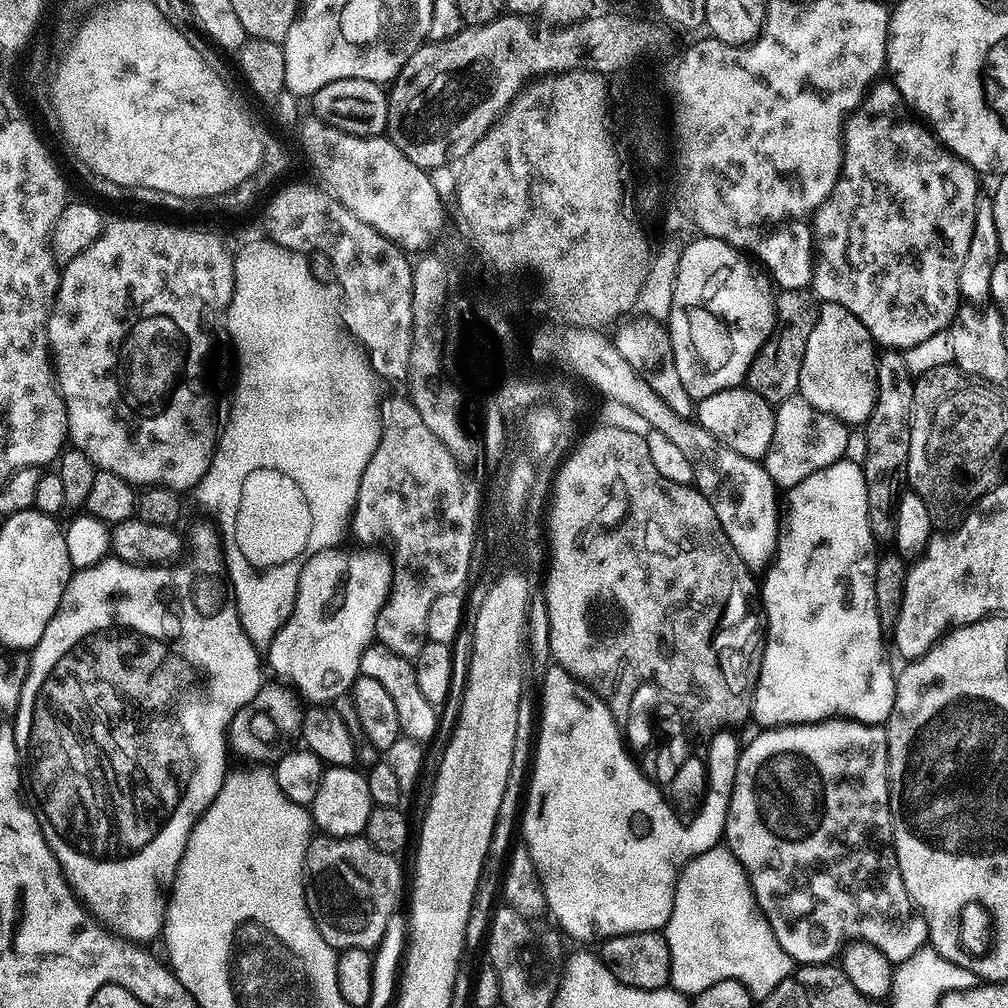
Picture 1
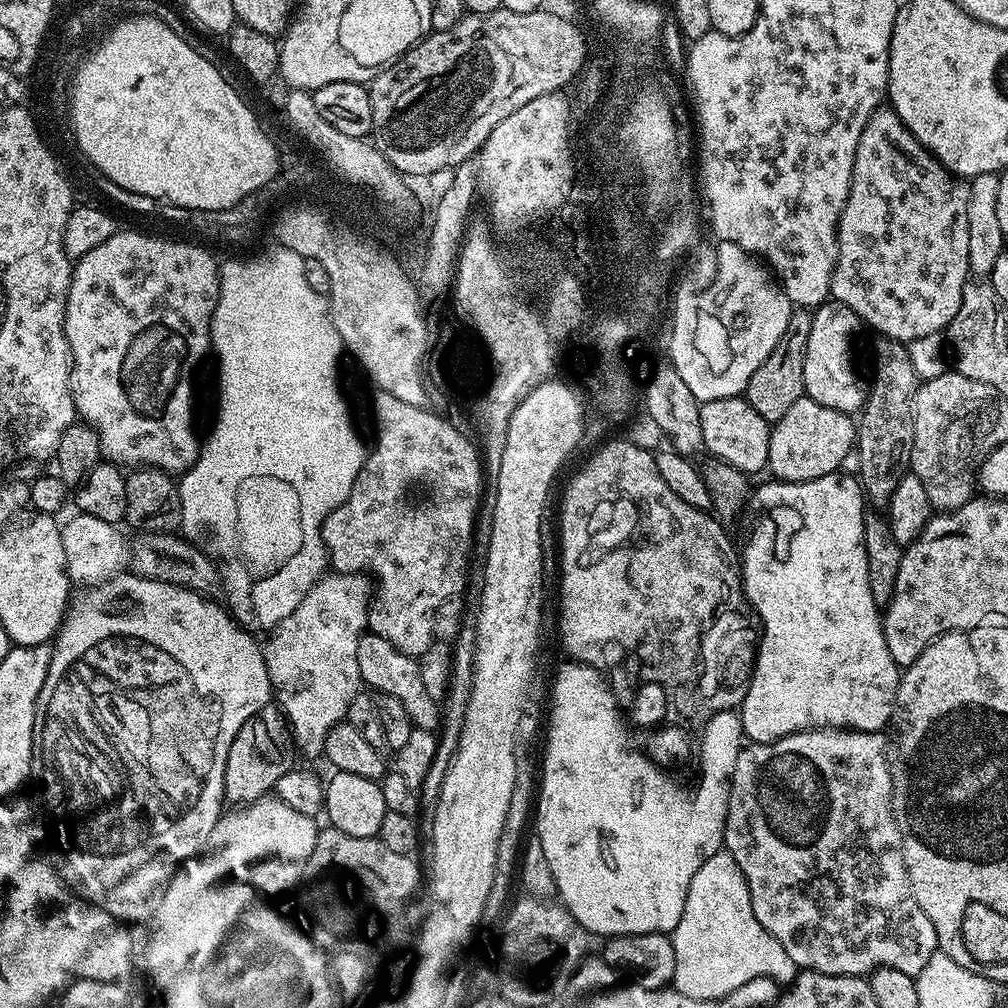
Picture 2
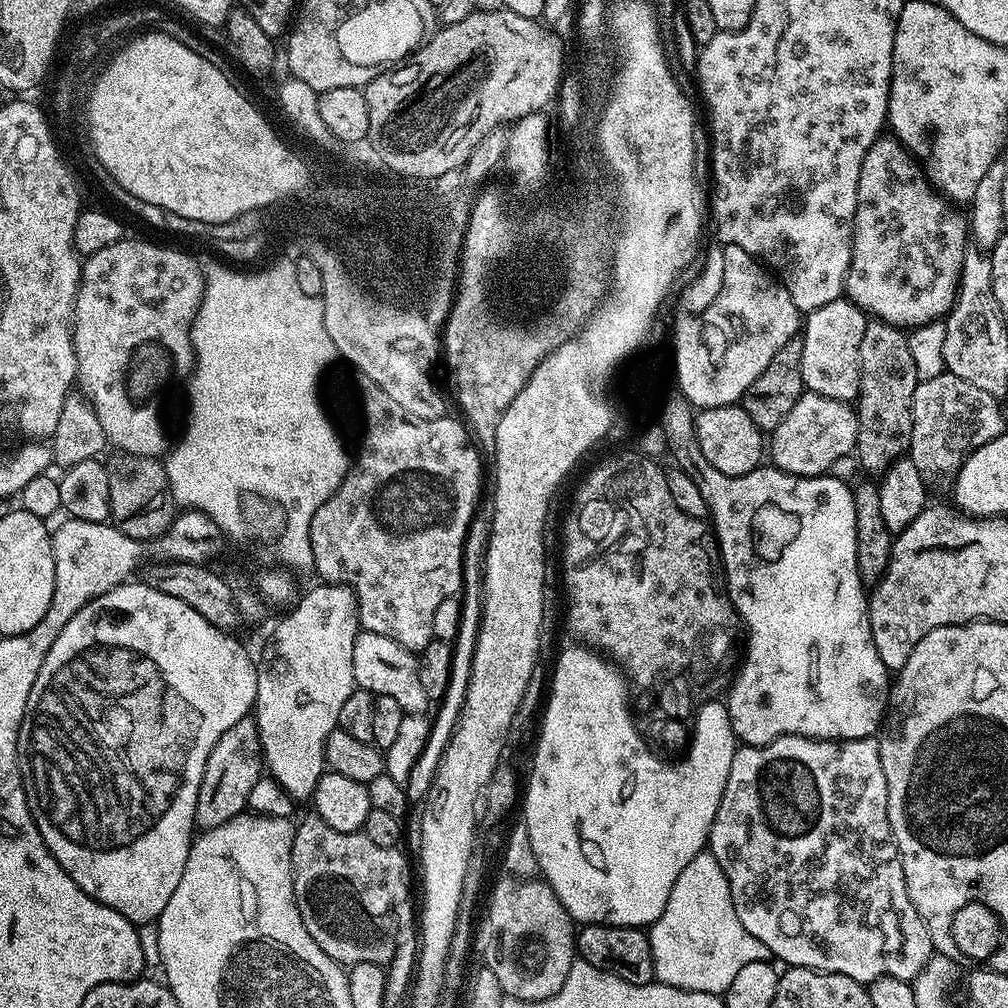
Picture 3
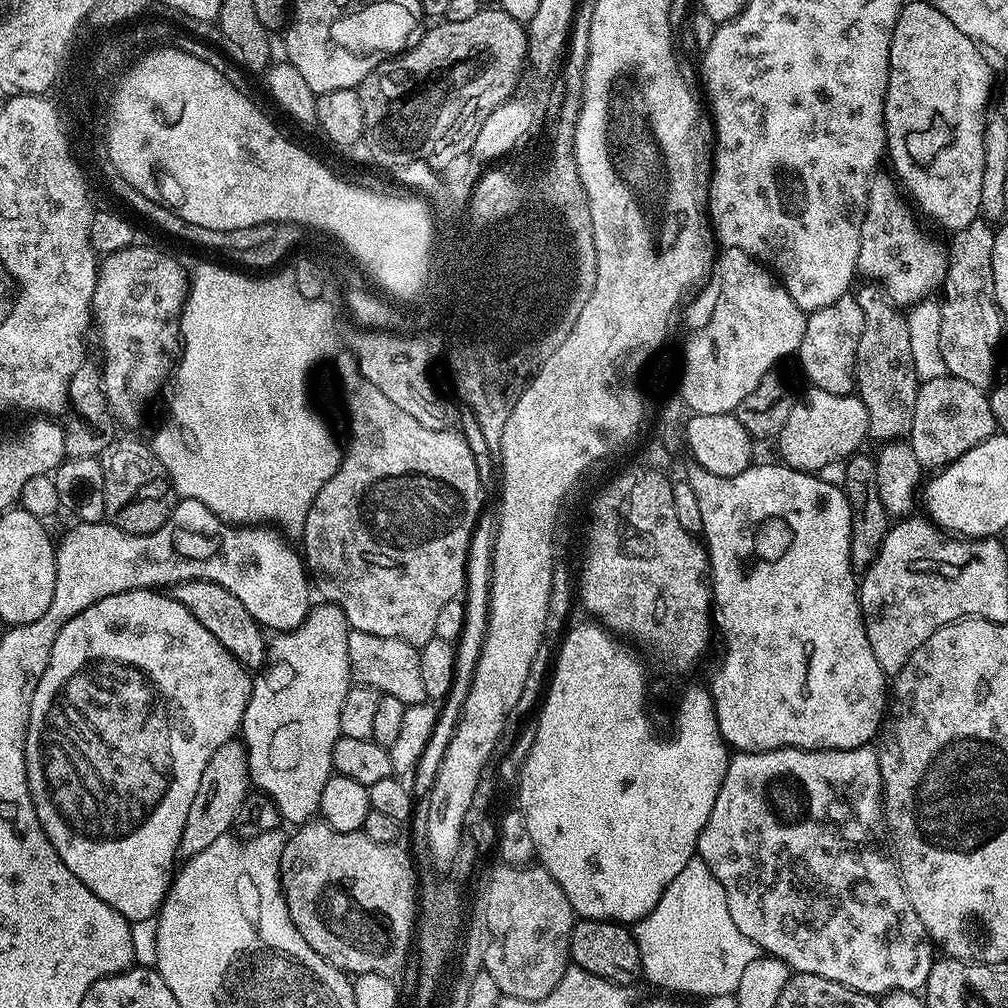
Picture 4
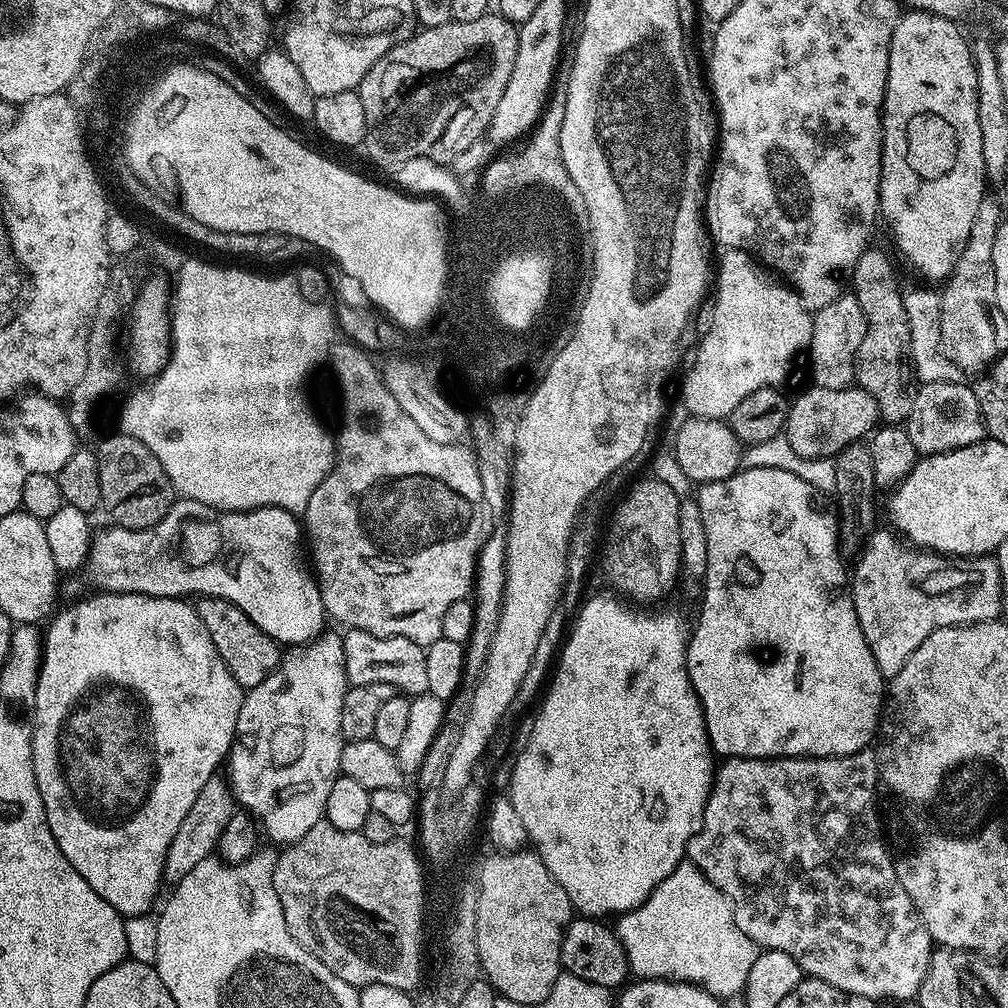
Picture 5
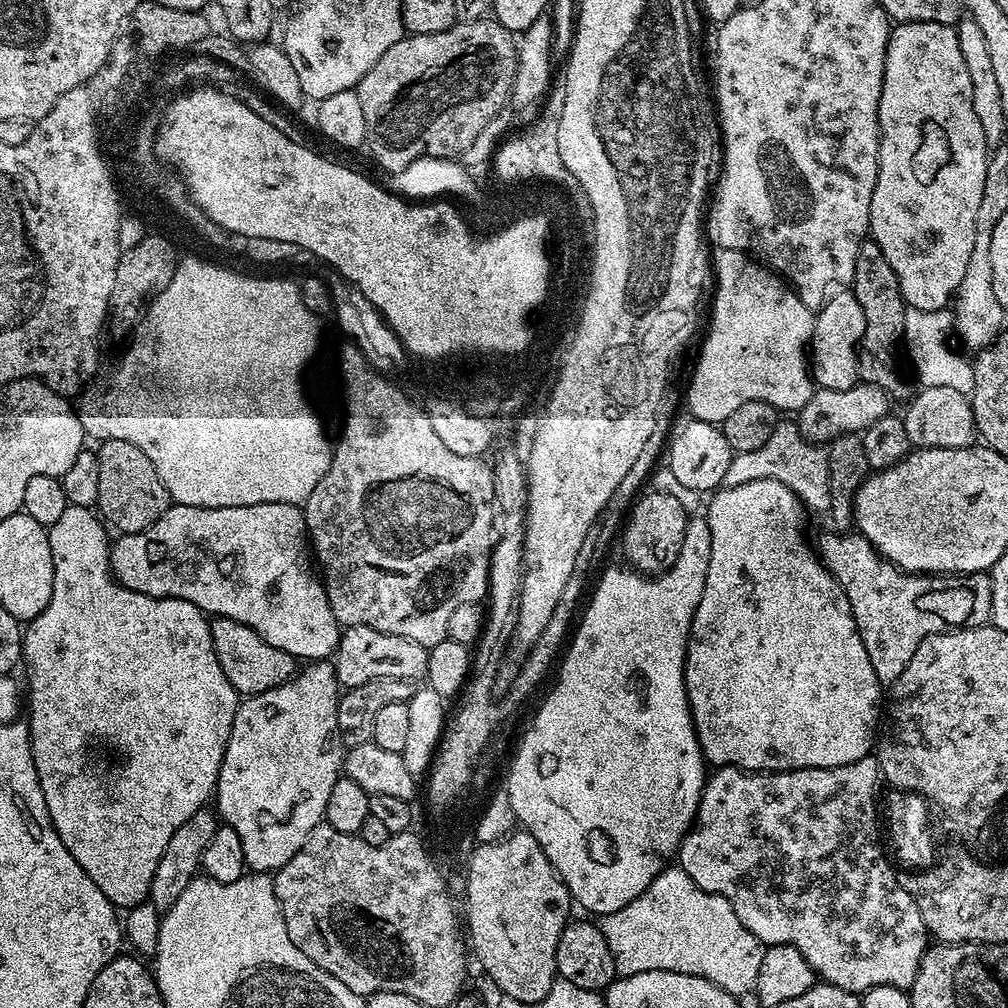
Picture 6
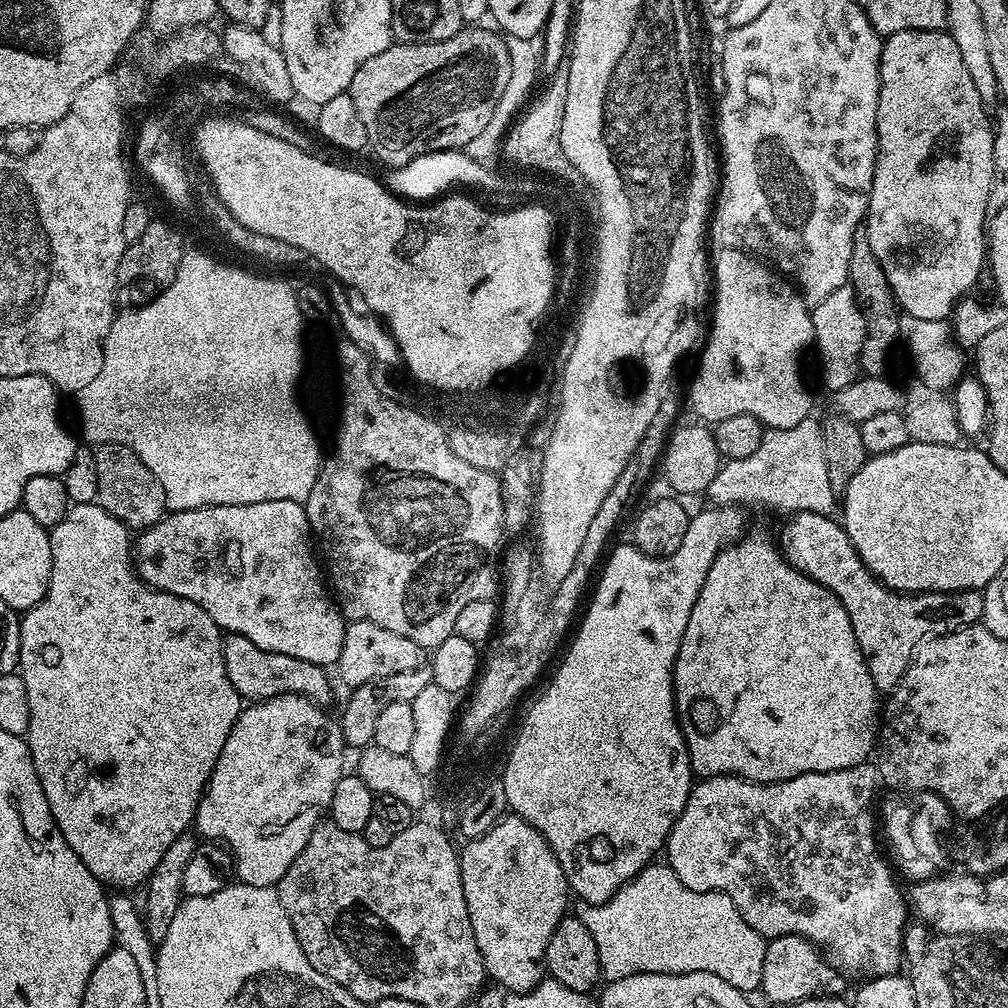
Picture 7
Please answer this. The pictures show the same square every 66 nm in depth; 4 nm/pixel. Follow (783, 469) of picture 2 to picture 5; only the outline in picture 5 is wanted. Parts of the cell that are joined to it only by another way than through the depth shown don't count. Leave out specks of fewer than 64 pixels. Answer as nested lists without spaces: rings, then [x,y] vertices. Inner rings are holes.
[[[808,386],[797,400],[791,401],[786,437],[794,454],[802,458],[834,458],[846,446],[863,441],[877,427],[879,420],[878,402],[874,402],[864,388],[853,386],[842,390],[826,390]]]

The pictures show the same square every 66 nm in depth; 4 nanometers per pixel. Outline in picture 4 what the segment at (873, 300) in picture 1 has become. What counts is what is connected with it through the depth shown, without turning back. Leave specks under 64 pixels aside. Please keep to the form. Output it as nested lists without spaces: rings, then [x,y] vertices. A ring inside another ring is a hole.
[[[888,176],[872,177],[856,267],[865,281],[881,285],[898,306],[911,306],[941,291],[948,273],[948,253],[945,245],[931,240],[920,229],[921,221],[914,215],[897,181]]]

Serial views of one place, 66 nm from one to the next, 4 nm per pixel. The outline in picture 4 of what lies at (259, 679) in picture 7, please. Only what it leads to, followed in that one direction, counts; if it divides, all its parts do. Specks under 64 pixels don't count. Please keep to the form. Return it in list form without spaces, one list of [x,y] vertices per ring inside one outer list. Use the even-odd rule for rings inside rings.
[[[191,580],[172,585],[170,595],[178,602],[182,602],[182,606],[186,606],[186,610],[190,610],[190,614],[194,614],[194,618],[198,618],[198,622],[202,622],[202,626],[206,626],[206,630],[210,630],[210,634],[214,634],[214,638],[218,638],[218,642],[226,646],[226,650],[230,650],[230,654],[239,664],[243,664],[249,670],[264,667],[265,629],[261,628],[259,622],[250,614],[250,610],[246,610],[246,606],[242,606],[242,602],[238,602],[238,598],[230,594],[230,590],[209,580]]]

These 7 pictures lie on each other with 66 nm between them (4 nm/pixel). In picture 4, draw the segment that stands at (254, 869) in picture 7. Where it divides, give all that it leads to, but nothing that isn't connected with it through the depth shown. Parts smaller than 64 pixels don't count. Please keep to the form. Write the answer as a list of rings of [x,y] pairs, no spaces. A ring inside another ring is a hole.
[[[320,602],[309,608],[307,618],[300,623],[299,627],[290,632],[282,632],[271,637],[270,643],[266,648],[266,663],[263,668],[259,669],[258,675],[253,679],[250,702],[246,702],[246,714],[240,723],[238,736],[247,750],[248,778],[251,787],[257,793],[267,796],[271,800],[272,805],[279,810],[281,821],[288,823],[289,820],[292,826],[307,824],[309,820],[313,819],[319,813],[322,790],[326,790],[326,782],[334,774],[332,766],[334,746],[336,745],[336,741],[341,737],[339,715],[342,711],[342,704],[346,699],[348,689],[354,684],[352,671],[350,670],[350,650],[348,649],[349,631],[346,618],[336,604]]]

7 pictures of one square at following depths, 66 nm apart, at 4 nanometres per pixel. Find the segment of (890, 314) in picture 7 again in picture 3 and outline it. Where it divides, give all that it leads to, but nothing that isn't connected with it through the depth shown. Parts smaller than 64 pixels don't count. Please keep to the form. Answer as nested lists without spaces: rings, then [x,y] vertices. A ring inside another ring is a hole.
[[[869,319],[866,334],[862,334],[860,343],[860,395],[854,404],[858,418],[854,456],[861,469],[883,474],[894,461],[901,459],[909,451],[912,442],[912,403],[917,383],[914,357],[910,355],[905,329],[895,328],[885,320]]]

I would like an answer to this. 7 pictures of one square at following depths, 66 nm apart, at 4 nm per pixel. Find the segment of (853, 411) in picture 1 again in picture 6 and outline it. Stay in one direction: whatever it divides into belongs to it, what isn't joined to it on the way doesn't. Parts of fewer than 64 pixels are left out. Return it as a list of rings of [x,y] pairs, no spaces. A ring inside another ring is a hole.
[[[849,290],[830,298],[830,302],[815,313],[815,317],[816,325],[810,345],[810,375],[815,387],[850,390],[860,380],[856,352],[860,349],[860,339],[866,330],[862,306],[858,306],[858,298]]]

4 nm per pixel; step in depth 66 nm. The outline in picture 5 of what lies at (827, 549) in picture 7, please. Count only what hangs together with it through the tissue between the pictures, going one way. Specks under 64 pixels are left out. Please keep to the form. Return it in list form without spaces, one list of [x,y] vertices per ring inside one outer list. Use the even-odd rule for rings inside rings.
[[[873,531],[863,548],[855,557],[856,569],[850,572],[850,591],[866,646],[878,662],[878,670],[886,678],[894,677],[898,670],[939,628],[949,628],[955,624],[983,624],[1000,616],[1000,571],[991,555],[971,558],[949,558],[927,550],[917,550],[909,546],[895,531]]]

